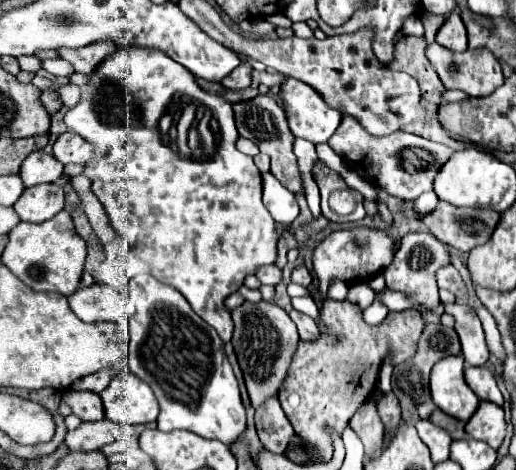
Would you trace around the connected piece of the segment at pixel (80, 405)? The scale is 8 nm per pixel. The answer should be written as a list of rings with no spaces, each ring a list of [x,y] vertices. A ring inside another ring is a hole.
[[[73,391],[69,397],[63,397],[71,411],[81,419],[81,421],[99,421],[105,417],[101,397],[91,391]]]

